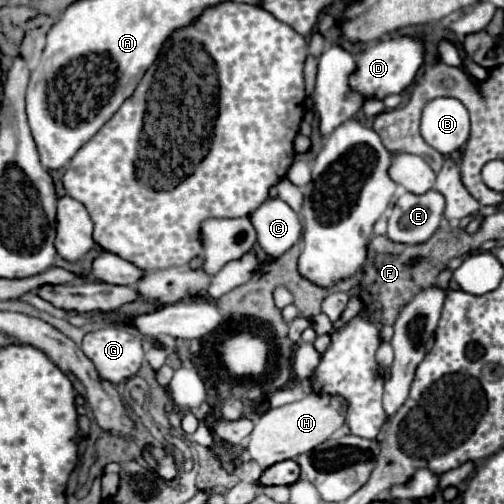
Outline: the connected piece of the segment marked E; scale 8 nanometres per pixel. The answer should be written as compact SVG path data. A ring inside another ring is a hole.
M435 189L423 195L403 193L395 201L393 213L397 213L397 217L389 215L387 237L395 243L421 245L439 229L443 221L443 209L443 195Z

